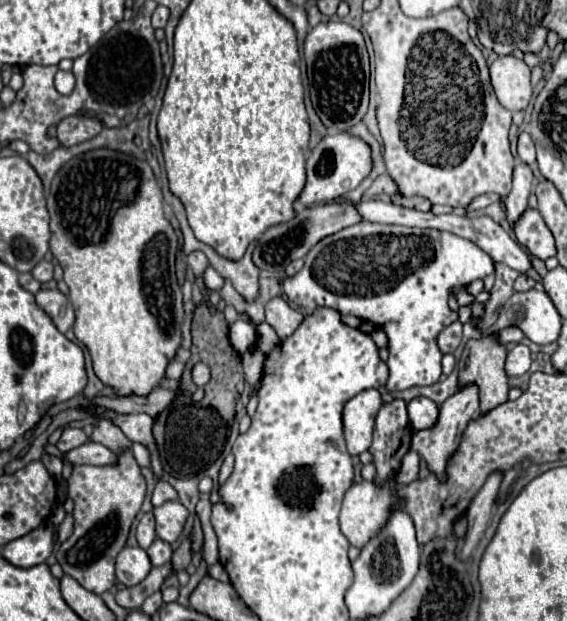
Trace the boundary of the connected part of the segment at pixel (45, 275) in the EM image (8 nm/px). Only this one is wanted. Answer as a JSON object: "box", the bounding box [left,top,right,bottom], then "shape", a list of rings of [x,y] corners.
{"box":[31,261,53,283],"shape":[[[41,261],[39,265],[35,265],[35,269],[31,271],[33,277],[39,281],[39,283],[47,283],[53,279],[53,263],[49,261]]]}

